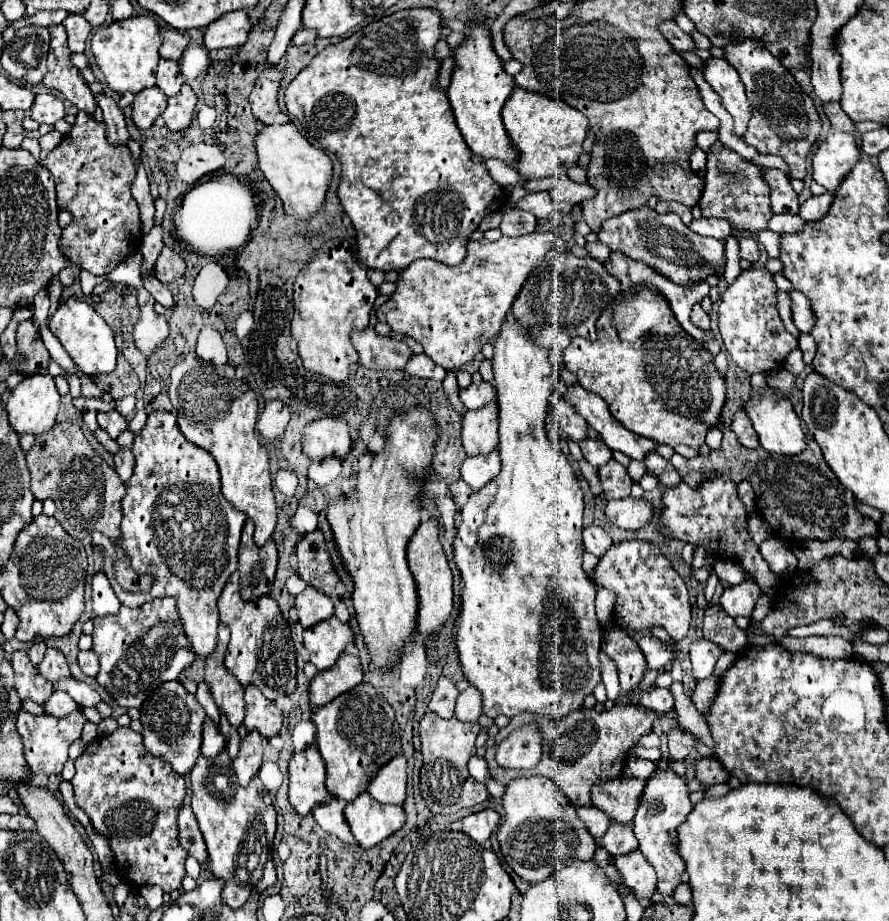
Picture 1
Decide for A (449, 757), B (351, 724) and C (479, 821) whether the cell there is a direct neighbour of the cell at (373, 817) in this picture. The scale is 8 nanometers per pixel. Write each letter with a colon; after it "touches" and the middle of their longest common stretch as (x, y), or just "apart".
A: apart
B: touches (356, 796)
C: apart

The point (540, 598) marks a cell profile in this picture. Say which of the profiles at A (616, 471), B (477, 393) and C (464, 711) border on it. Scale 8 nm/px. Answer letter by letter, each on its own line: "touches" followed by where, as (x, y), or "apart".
A: apart
B: touches (495, 390)
C: touches (480, 695)

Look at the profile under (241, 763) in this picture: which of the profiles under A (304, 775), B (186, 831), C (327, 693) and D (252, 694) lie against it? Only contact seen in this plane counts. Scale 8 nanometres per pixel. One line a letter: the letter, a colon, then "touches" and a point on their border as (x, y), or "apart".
A: apart
B: apart
C: apart
D: touches (259, 733)

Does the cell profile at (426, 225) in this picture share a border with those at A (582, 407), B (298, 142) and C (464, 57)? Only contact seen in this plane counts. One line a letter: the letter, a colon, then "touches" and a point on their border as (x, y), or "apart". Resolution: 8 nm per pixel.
A: apart
B: touches (324, 150)
C: touches (456, 123)

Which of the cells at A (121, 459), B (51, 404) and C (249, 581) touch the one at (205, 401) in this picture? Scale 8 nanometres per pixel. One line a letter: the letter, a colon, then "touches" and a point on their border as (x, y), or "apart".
A: apart
B: apart
C: touches (253, 533)

